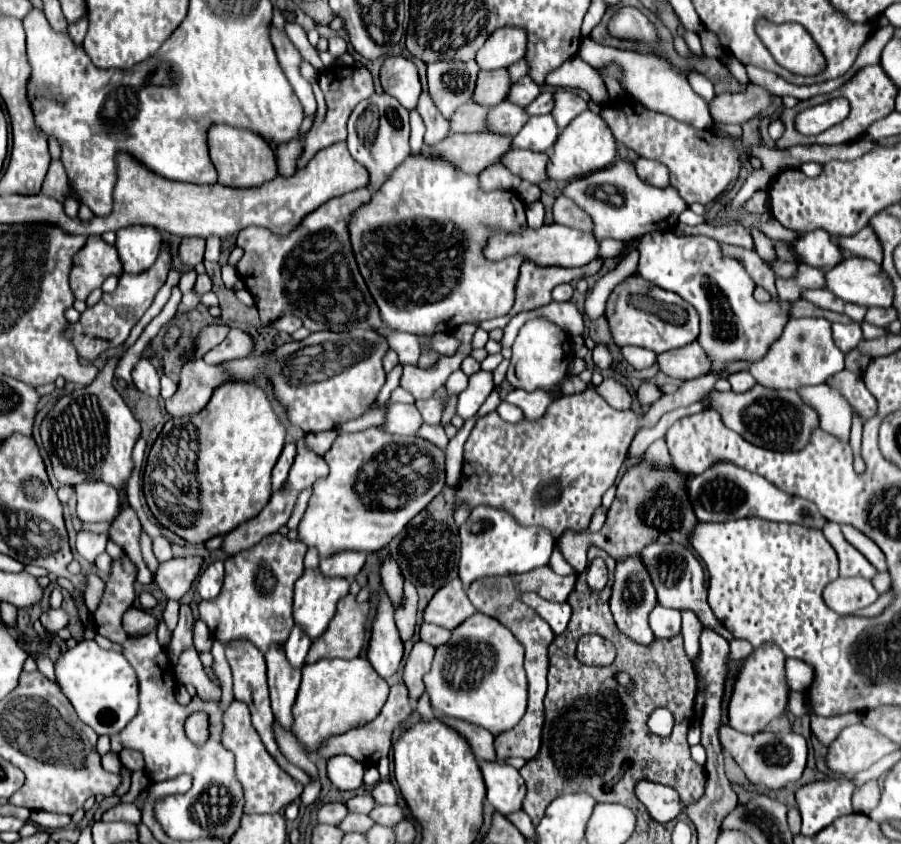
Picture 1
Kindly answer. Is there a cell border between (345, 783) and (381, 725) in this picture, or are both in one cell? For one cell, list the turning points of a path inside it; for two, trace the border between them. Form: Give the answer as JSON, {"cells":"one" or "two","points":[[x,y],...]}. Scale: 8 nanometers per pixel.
{"cells":"two","points":[[327,760],[335,755],[343,754],[353,757],[354,760],[359,761],[366,768]]}

